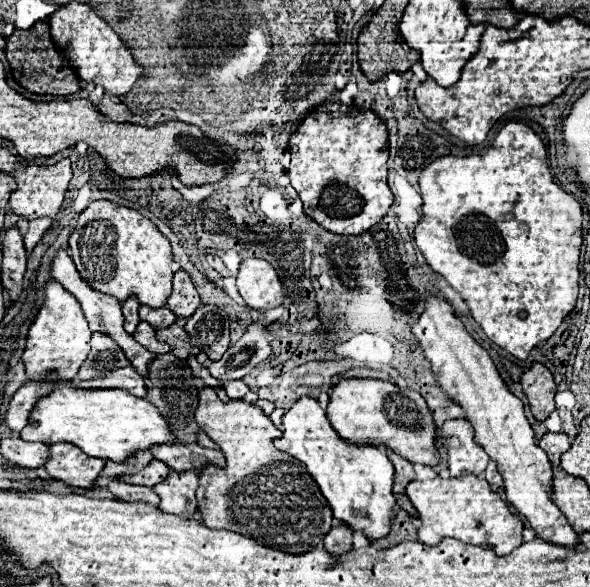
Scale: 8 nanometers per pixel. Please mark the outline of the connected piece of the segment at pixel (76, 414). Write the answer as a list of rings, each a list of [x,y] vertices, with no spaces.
[[[68,382],[56,384],[56,390],[40,398],[24,430],[22,440],[30,442],[70,442],[88,456],[126,462],[138,450],[150,450],[154,444],[176,444],[168,422],[158,408],[146,398],[132,396],[124,390],[78,390]]]

